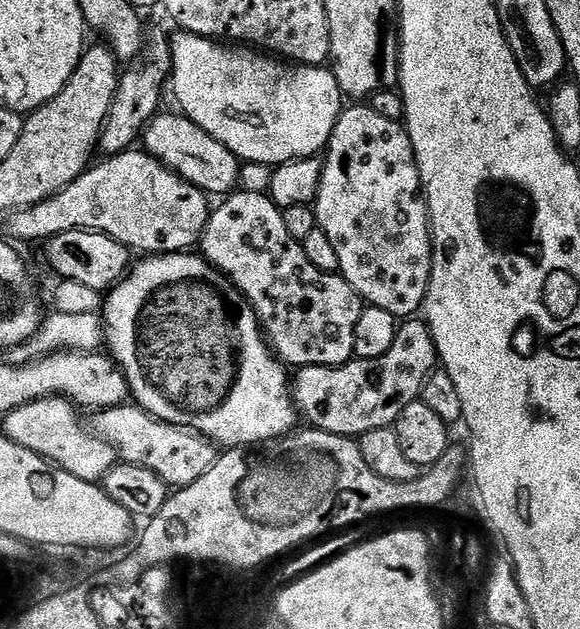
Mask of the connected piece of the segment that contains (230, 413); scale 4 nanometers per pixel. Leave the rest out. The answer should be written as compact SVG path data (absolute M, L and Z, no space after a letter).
M195 251L156 253L144 256L139 260L132 264L127 276L106 294L101 310L106 348L109 350L110 356L114 357L116 363L121 367L134 404L138 405L140 409L144 409L151 417L156 417L158 421L191 429L194 433L199 433L214 441L219 447L248 447L247 445L259 445L262 441L276 440L275 442L278 442L292 432L296 428L297 410L294 396L289 395L288 366L275 356L253 307L243 298L238 287L224 273L214 269L202 255Z

